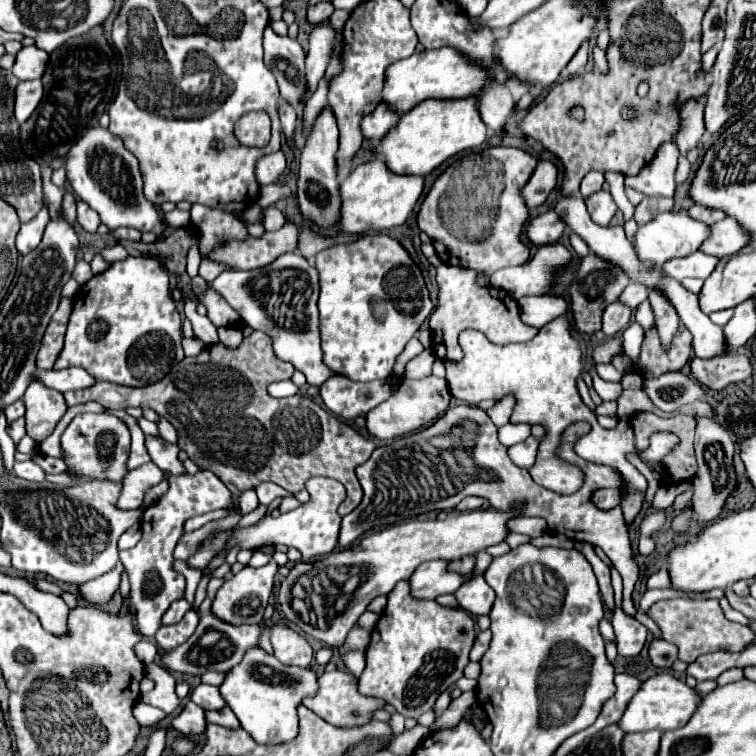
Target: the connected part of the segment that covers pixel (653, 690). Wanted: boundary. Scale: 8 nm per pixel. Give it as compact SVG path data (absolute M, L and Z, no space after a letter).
M658 673L650 679L646 679L640 689L636 691L636 695L630 699L630 703L626 705L620 721L616 723L624 733L636 733L636 731L650 731L650 729L658 729L658 731L672 731L678 729L682 725L686 725L686 721L690 719L690 713L694 713L696 705L698 705L700 697L694 689L690 689L686 683L682 683L680 679L676 679L670 673Z

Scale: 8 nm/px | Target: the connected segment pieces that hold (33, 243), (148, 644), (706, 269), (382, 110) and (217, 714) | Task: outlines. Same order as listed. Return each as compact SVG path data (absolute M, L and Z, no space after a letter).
M44 207L34 219L30 219L28 223L22 223L18 237L16 237L16 249L20 255L28 255L32 249L38 247L38 243L42 239L42 231L48 221L50 221L50 215Z
M142 639L135 645L135 653L137 657L144 663L149 664L154 661L158 653L158 647L149 639Z
M692 253L688 257L678 257L678 259L670 259L662 265L662 271L676 279L676 281L682 281L686 277L700 277L700 279L706 279L714 267L716 267L718 259L712 257L712 255L706 255L706 253Z
M378 105L370 115L366 115L360 123L360 129L362 129L362 135L364 139L368 141L378 141L384 137L384 133L388 129L392 129L396 125L400 115L396 115L388 105Z
M224 707L224 709L220 709L220 711L206 711L206 721L208 721L208 723L222 725L222 727L228 727L228 729L240 727L236 715L234 715L228 707Z

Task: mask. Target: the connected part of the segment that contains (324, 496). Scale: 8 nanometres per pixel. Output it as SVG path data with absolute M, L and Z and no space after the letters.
M312 477L305 486L310 495L308 503L302 503L298 509L292 509L292 511L282 513L278 517L262 517L258 523L254 523L250 527L214 531L212 537L208 537L200 545L200 549L188 559L188 567L204 571L220 553L230 553L230 549L234 549L234 547L252 549L252 551L266 547L266 545L296 547L302 553L302 561L312 561L312 559L330 555L338 545L338 533L340 533L342 517L338 515L336 509L344 501L346 489L338 481L327 477Z

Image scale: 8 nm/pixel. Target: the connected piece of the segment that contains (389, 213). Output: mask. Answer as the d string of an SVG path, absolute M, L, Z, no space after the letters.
M380 159L358 165L340 185L340 233L364 233L364 231L382 231L396 225L404 225L412 213L420 193L424 189L424 177L402 177L386 169Z

